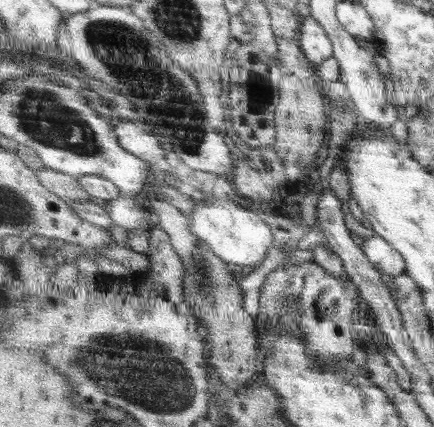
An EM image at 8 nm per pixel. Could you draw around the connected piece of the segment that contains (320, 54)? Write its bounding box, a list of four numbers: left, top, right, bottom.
[298,16,334,65]

